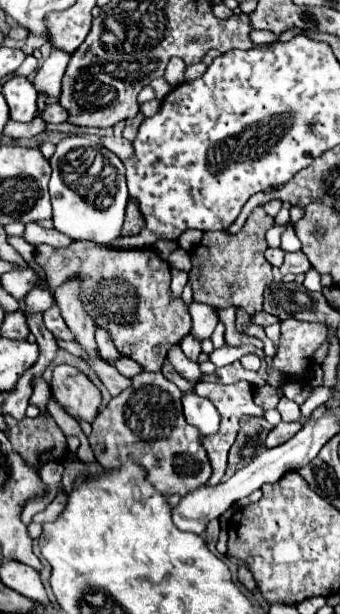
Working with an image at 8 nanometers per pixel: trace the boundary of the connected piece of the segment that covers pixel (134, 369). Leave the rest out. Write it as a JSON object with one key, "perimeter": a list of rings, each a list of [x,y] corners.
{"perimeter":[[[122,357],[120,361],[116,361],[114,367],[116,367],[124,377],[130,377],[130,379],[132,379],[134,375],[142,373],[142,367],[138,367],[138,363],[134,363],[134,361],[128,359],[128,357]]]}

